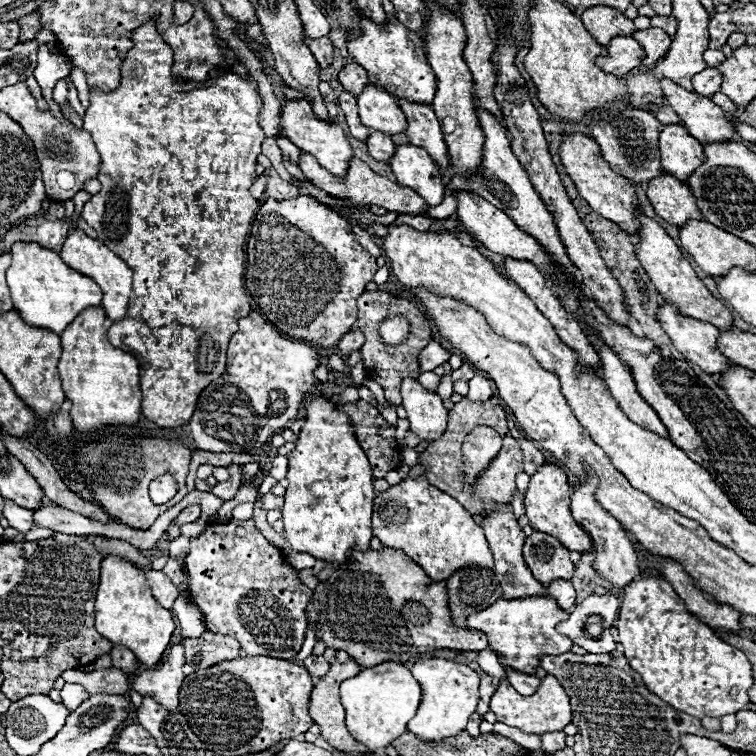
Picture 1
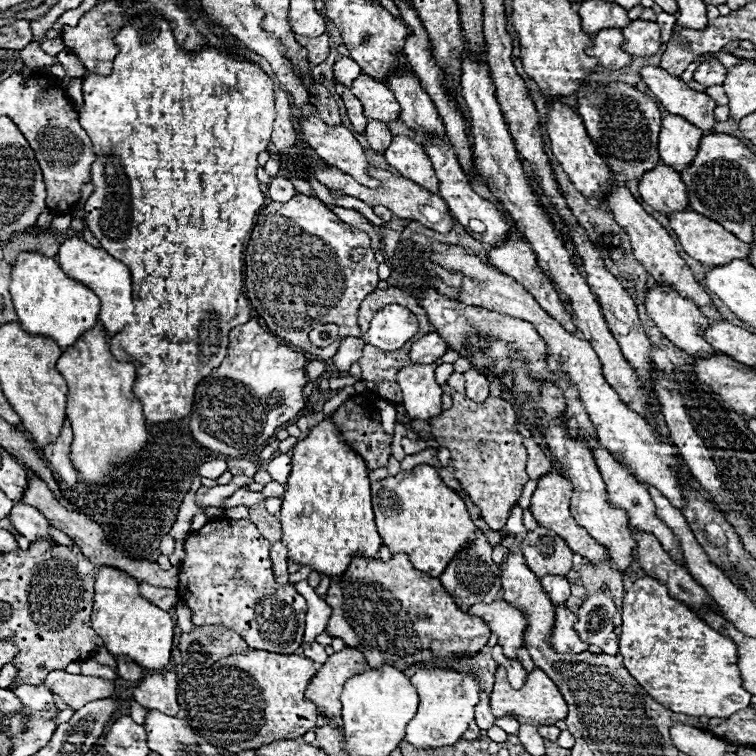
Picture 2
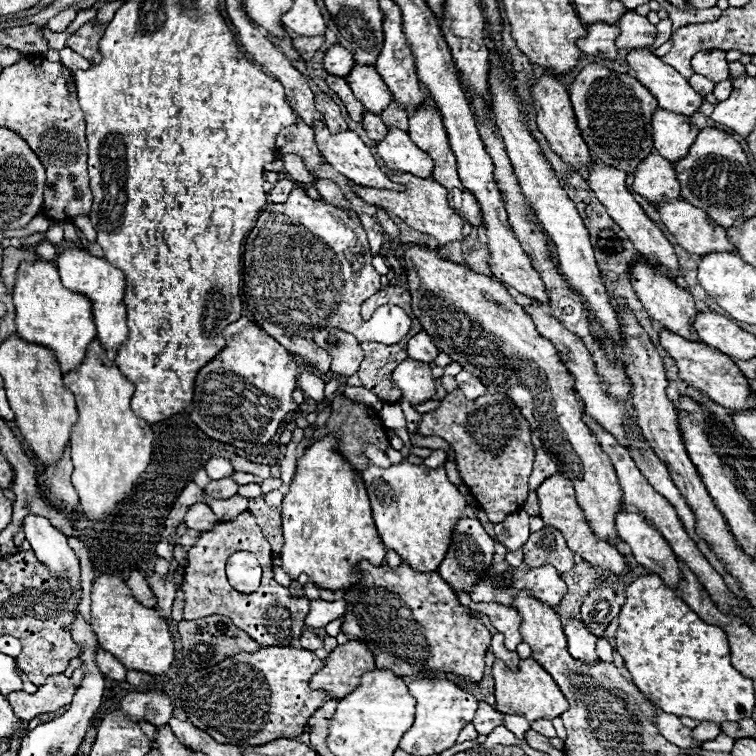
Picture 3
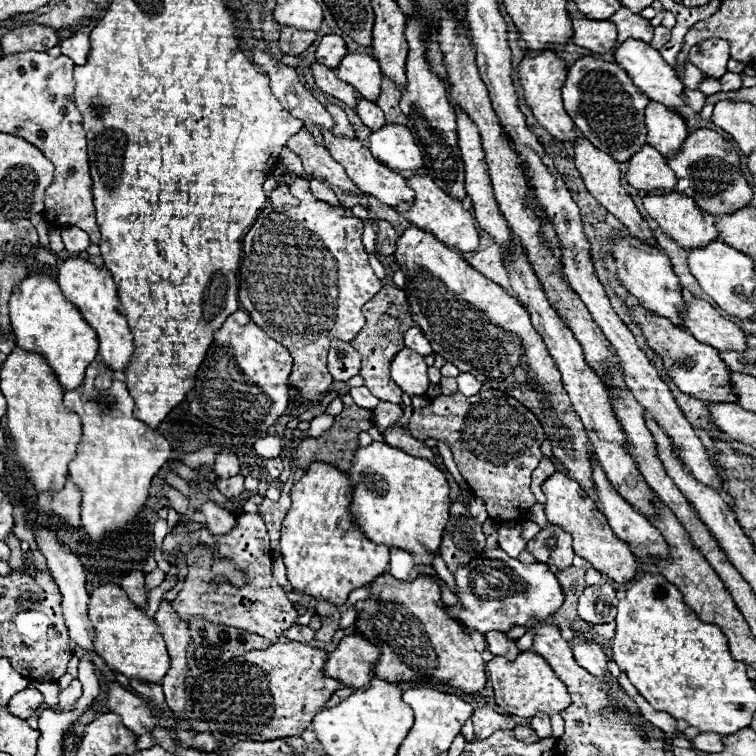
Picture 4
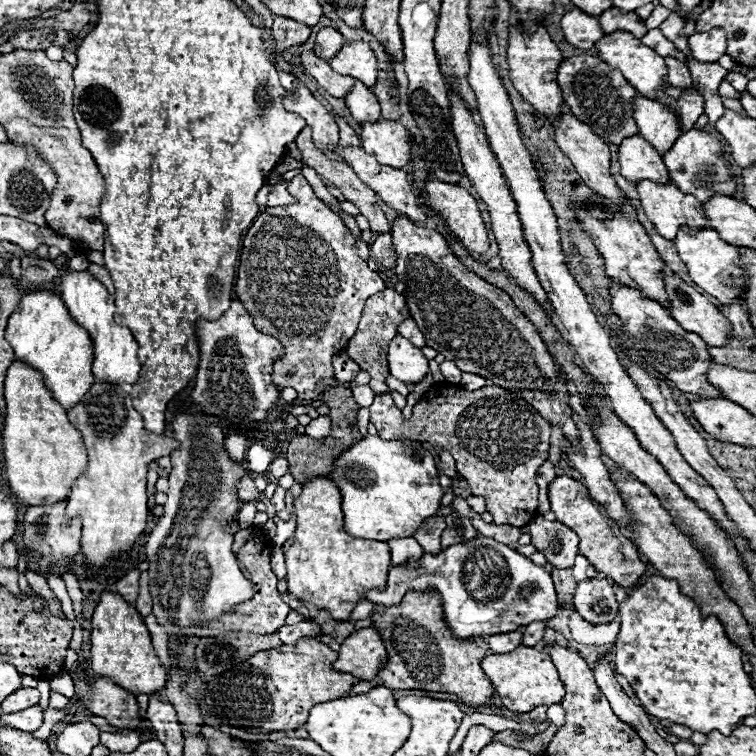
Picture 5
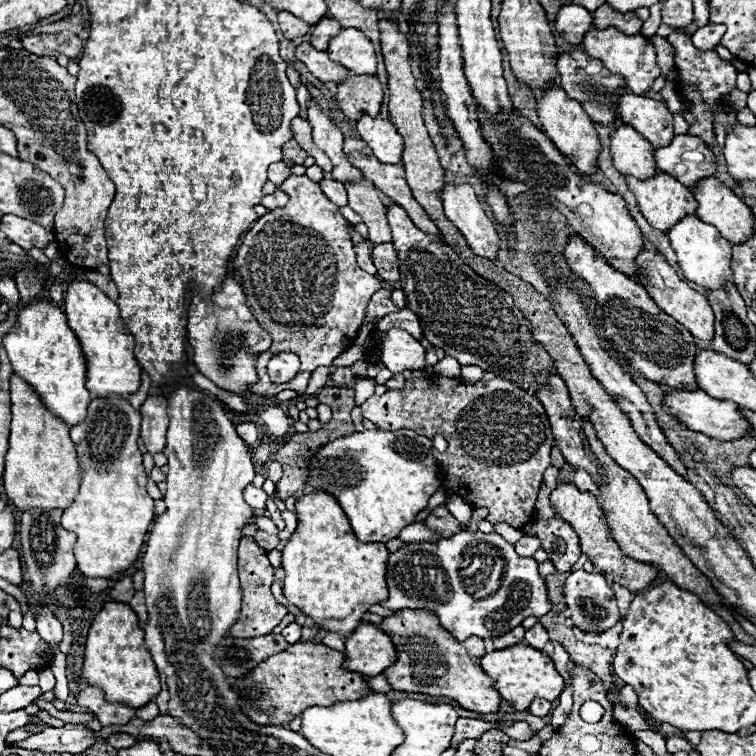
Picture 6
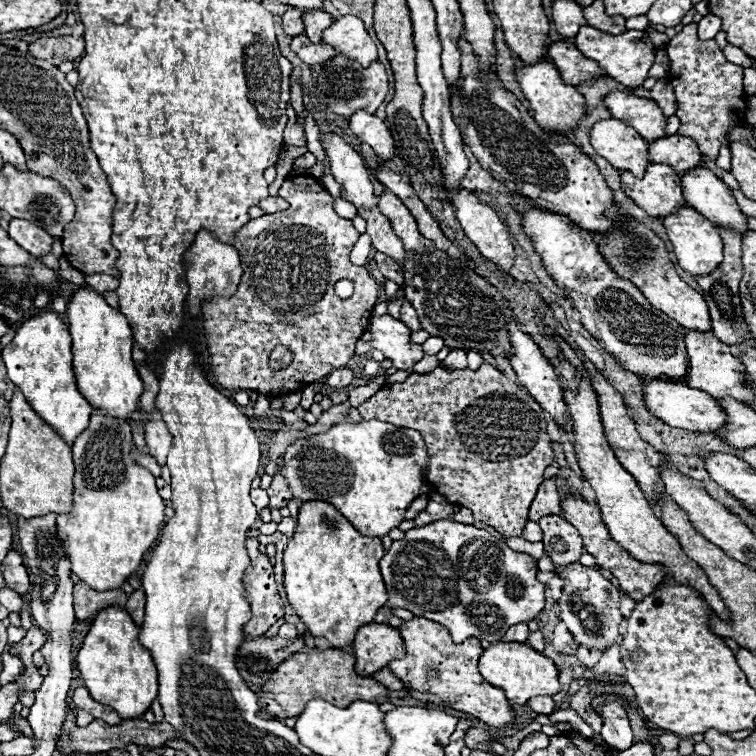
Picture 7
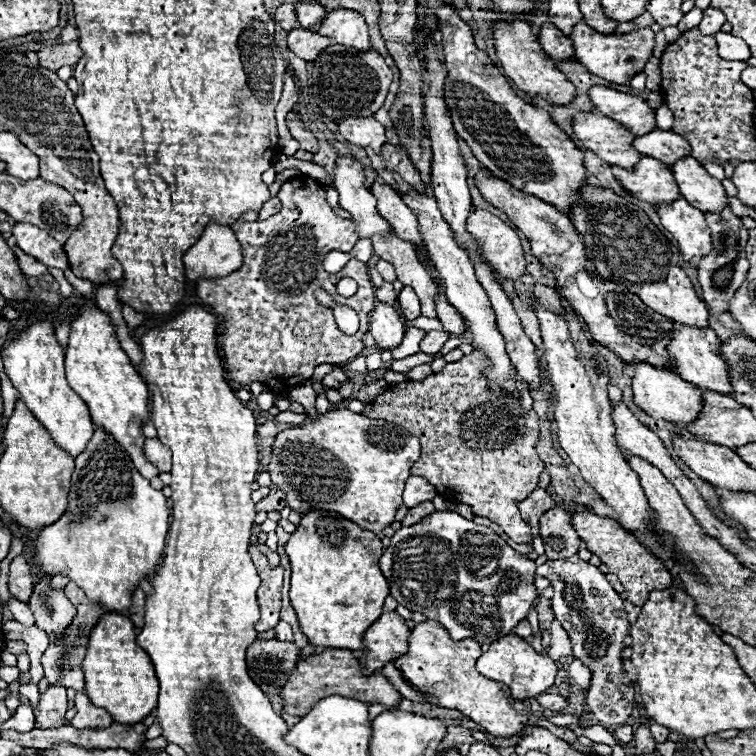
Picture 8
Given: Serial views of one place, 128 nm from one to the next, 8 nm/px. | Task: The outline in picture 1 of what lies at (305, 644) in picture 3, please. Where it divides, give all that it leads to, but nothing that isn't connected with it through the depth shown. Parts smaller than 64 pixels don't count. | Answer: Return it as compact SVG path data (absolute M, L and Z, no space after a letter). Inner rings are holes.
M308 656L308 658L302 662L302 666L304 666L314 678L322 678L322 676L328 672L328 668L330 668L330 664L324 660L324 656Z

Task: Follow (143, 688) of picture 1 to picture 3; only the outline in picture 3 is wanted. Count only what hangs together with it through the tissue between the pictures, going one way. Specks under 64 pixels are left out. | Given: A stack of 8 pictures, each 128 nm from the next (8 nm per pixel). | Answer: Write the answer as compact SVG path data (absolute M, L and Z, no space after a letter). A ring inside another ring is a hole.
M156 684L150 690L132 692L132 694L124 696L120 702L120 710L124 714L130 714L134 718L134 722L138 722L142 718L154 726L164 726L172 718L174 702L162 690L162 684Z

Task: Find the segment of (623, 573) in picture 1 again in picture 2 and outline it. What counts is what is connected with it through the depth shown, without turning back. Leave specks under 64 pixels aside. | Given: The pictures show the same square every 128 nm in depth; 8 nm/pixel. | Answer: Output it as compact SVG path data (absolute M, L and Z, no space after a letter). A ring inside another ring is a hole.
M550 426L544 432L544 438L548 442L548 448L552 450L552 454L556 456L556 460L562 464L562 468L566 470L568 480L574 486L574 494L572 494L572 516L574 520L584 526L588 530L588 534L606 548L608 552L608 562L618 570L618 572L626 572L632 564L632 550L636 546L632 534L630 534L630 522L624 510L612 508L606 502L606 484L600 476L600 470L594 462L594 456L590 454L590 450L586 448L586 444L582 440L574 440L568 436L564 426Z

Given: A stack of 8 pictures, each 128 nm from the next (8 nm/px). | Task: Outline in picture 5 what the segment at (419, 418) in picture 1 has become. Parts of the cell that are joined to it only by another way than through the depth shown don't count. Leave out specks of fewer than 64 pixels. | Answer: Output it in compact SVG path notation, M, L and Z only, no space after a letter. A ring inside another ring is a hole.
M396 336L388 346L388 366L390 374L404 384L418 384L428 374L426 356L402 336Z

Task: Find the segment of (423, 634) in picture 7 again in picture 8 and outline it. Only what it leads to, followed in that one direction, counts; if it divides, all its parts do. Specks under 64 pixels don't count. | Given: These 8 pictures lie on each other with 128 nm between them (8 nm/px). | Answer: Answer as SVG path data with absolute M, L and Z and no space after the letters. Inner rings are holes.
M434 620L420 622L410 632L410 646L404 656L394 660L394 666L402 670L404 678L422 694L434 698L434 704L440 708L452 708L486 728L492 736L510 738L524 730L528 714L522 712L522 704L512 700L506 694L506 688L500 682L492 682L478 674L476 660L480 658L482 648L476 640L464 638L454 642L446 628Z

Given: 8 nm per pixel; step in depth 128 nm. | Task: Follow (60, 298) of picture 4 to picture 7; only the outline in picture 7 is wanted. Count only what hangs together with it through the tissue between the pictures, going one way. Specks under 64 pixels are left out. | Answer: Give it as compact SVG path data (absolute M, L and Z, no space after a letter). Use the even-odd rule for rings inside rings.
M42 312L28 318L16 332L14 340L4 346L2 358L8 368L10 380L22 390L26 400L68 444L86 430L92 406L78 392L74 366L72 366L72 338L64 324L64 318L56 312Z

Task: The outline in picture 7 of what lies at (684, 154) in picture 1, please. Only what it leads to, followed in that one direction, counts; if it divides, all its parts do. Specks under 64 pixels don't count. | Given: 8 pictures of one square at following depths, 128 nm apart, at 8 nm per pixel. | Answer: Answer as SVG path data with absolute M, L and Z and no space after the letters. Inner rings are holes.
M610 92L604 98L612 118L622 120L624 124L632 126L644 140L652 142L666 136L666 116L658 108L654 100L640 98L626 92Z

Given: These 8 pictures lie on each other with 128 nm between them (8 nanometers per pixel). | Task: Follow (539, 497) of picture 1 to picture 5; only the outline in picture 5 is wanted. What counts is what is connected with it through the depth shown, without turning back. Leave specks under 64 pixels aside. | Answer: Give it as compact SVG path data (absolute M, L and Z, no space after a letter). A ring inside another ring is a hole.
M556 476L548 486L548 498L550 498L550 512L554 512L554 518L562 524L566 524L570 530L574 530L580 538L580 554L590 560L590 564L596 568L596 572L608 574L616 584L620 586L632 586L642 576L646 564L638 556L638 548L620 532L618 524L608 518L608 514L598 506L584 484L568 478L568 476Z

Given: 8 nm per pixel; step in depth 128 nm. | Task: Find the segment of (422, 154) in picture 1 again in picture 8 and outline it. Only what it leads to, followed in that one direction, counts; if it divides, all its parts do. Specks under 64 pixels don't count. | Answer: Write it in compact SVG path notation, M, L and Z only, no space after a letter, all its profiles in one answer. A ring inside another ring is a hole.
M372 116L368 118L344 118L338 124L340 134L354 146L360 148L372 148L376 154L386 144L384 126L376 122Z

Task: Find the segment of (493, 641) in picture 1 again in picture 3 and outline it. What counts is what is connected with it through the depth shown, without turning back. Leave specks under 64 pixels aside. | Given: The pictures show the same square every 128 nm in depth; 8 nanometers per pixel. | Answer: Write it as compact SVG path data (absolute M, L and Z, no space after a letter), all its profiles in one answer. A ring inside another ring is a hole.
M456 592L458 594L458 600L462 606L474 610L474 612L480 612L484 616L488 616L490 624L504 634L506 638L506 648L508 650L516 650L516 646L522 642L522 636L518 632L520 628L520 616L518 612L512 608L512 606L502 606L502 604L496 604L496 602L472 602L468 594L462 594L462 592ZM570 618L568 624L564 624L564 634L566 634L566 640L568 640L570 656L584 660L584 662L598 660L598 656L596 656L596 640L598 638L594 638L582 622Z

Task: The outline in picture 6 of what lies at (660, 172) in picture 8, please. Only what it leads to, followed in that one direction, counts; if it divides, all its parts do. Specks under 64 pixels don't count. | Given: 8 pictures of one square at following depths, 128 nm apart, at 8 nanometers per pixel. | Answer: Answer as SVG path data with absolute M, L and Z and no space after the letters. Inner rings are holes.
M658 174L650 180L636 180L628 176L628 188L634 192L640 212L648 222L662 232L668 232L680 218L696 214L694 192L682 186L668 174Z

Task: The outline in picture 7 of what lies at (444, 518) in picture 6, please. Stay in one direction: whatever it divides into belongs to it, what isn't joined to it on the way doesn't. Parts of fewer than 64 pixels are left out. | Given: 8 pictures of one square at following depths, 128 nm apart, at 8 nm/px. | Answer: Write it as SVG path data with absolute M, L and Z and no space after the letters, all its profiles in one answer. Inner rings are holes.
M432 494L432 500L428 504L426 510L422 510L416 518L414 518L414 526L426 526L430 522L436 522L440 518L452 518L454 516L454 504L448 502L444 496L440 494Z

